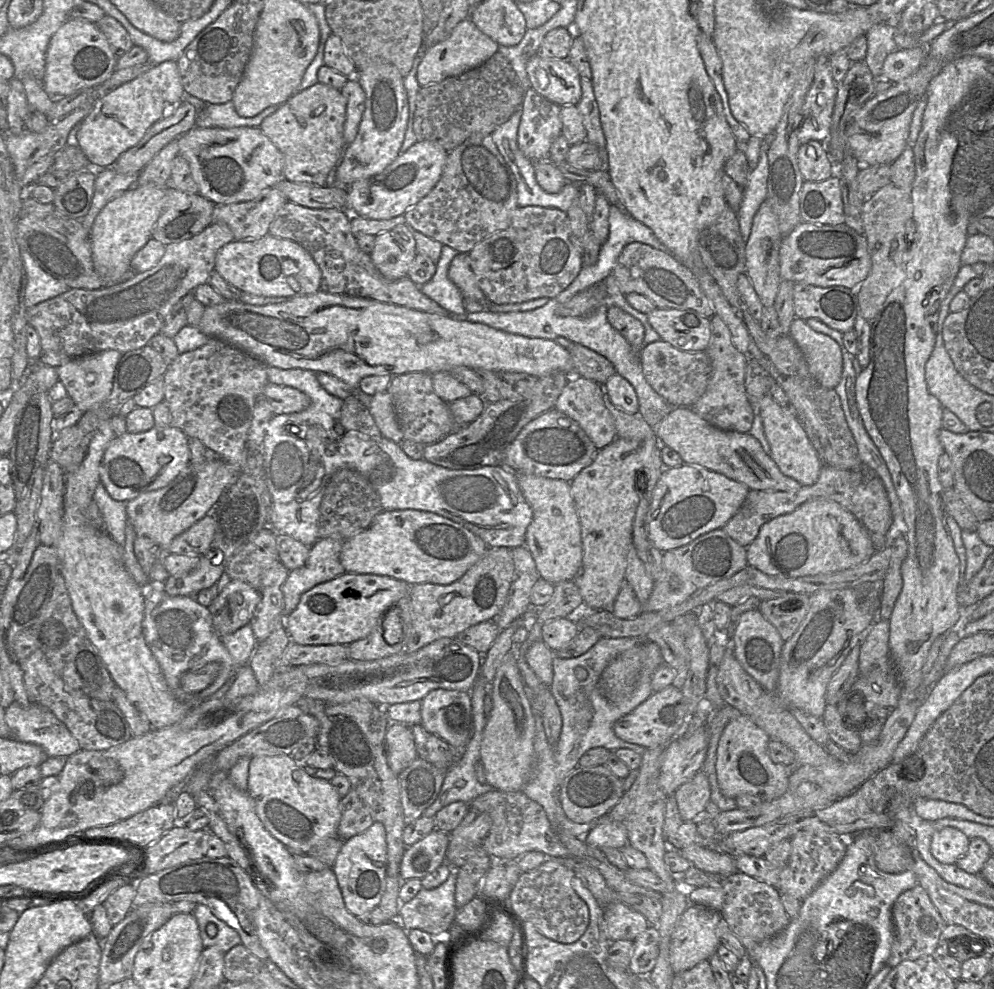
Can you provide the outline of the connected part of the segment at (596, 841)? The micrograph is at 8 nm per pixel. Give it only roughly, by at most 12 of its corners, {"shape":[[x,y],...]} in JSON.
{"shape":[[596,821],[585,836],[597,848],[621,849],[628,844],[623,823]]}

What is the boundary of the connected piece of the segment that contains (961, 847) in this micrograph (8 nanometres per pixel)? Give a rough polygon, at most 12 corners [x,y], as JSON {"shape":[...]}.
{"shape":[[954,827],[935,831],[930,850],[943,864],[967,852],[969,838]]}

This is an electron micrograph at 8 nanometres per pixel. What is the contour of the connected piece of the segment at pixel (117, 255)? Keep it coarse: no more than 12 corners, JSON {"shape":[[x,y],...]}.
{"shape":[[134,185],[108,202],[90,231],[104,287],[133,276],[166,188]]}

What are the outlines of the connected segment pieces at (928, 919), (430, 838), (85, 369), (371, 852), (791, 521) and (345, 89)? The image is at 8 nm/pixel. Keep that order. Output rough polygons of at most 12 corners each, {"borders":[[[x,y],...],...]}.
{"borders":[[[918,883],[892,906],[887,965],[932,955],[946,926]],[[435,829],[406,847],[402,880],[422,879],[446,862],[450,835]],[[105,350],[55,367],[82,412],[109,397],[121,356]],[[385,827],[344,841],[332,866],[360,917],[385,891]],[[814,498],[764,523],[748,565],[794,579],[877,550],[841,504]],[[356,77],[340,90],[347,101],[346,145],[354,141],[366,108]]]}

